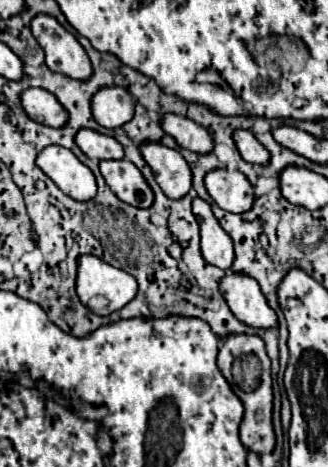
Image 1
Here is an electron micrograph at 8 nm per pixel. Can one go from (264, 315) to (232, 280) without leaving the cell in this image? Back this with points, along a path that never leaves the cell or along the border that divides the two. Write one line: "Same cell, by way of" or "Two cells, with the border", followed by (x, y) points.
Same cell, by way of (262, 312)

